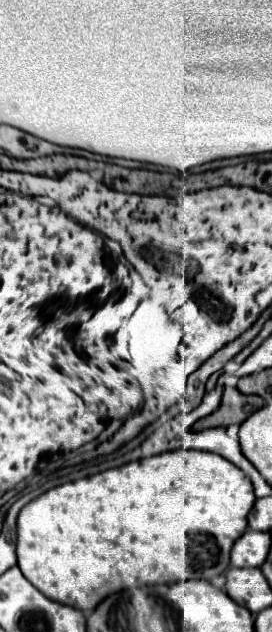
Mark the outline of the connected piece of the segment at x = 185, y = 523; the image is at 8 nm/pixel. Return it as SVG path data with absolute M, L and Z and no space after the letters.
M176 449L176 451L160 453L154 457L132 461L132 463L116 467L116 469L108 469L108 471L90 475L86 479L64 483L60 487L54 487L54 489L42 493L34 501L30 501L20 511L16 522L17 565L24 573L24 577L42 595L46 595L48 599L52 599L56 603L64 603L68 607L80 609L86 615L90 615L106 595L130 589L134 585L162 585L162 583L176 583L176 581L190 581L190 579L212 579L212 577L226 573L226 569L230 567L230 549L236 543L236 539L242 537L244 531L248 529L248 513L250 513L254 501L256 501L256 495L254 495L250 479L244 475L242 469L238 469L224 457L220 457L216 453L192 451L192 449Z

